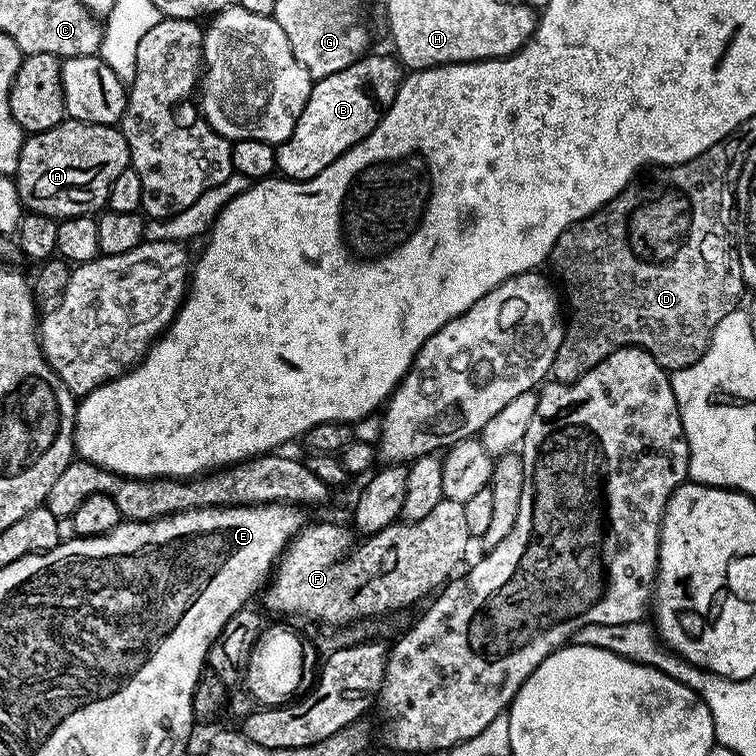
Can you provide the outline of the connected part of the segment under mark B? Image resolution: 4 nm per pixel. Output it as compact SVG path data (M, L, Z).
M365 54L346 66L346 70L313 83L310 98L290 138L276 148L277 169L287 179L314 178L314 174L326 170L346 149L353 148L376 129L384 109L389 108L398 94L402 65L395 55L372 55Z

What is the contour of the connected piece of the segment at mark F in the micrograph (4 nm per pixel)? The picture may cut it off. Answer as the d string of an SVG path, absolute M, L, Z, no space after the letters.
M447 499L440 500L433 510L420 520L400 520L382 530L365 535L361 539L364 541L349 556L348 547L351 546L352 540L342 525L316 524L310 528L301 531L292 541L286 554L280 557L278 571L267 585L263 596L265 595L265 602L274 611L284 616L303 615L312 620L325 620L329 626L368 622L371 616L384 616L387 612L406 608L428 594L430 596L443 587L455 573L454 568L461 562L468 544L472 542L467 529L464 504Z

